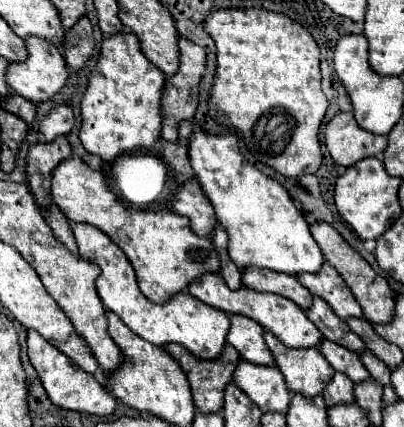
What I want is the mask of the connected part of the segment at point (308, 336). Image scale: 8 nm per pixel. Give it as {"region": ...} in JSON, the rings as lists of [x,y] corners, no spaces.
{"region":[[[207,273],[207,275],[201,275],[199,279],[195,279],[187,291],[197,297],[199,301],[219,309],[219,311],[225,311],[229,315],[245,315],[253,321],[257,321],[259,325],[263,325],[267,331],[271,331],[285,347],[291,347],[291,349],[303,349],[303,347],[319,347],[321,341],[323,341],[323,335],[319,333],[319,329],[307,319],[305,311],[299,309],[291,299],[285,299],[281,295],[271,295],[271,293],[257,293],[253,289],[247,289],[247,287],[241,287],[237,291],[231,291],[227,287],[227,283],[219,277],[219,275],[213,275],[213,273]]]}

